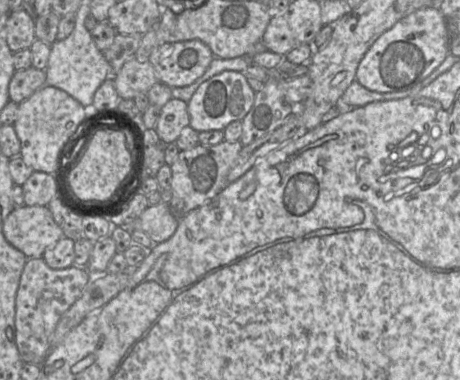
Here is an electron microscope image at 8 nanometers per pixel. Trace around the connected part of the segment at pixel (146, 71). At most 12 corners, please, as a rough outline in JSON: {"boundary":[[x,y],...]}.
{"boundary":[[128,60],[111,76],[121,99],[159,82],[151,63]]}

